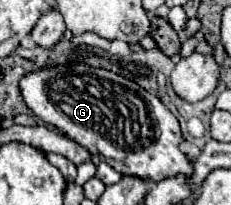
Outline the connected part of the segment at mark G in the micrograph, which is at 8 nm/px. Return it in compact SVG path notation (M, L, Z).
M58 65L28 73L20 89L38 119L54 125L122 175L162 181L174 175L190 177L194 171L190 159L180 151L184 137L178 119L156 95L122 75L88 65Z

